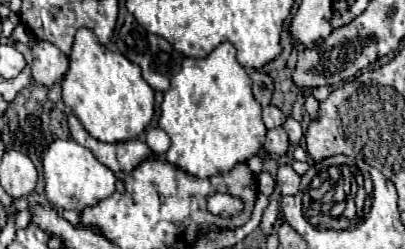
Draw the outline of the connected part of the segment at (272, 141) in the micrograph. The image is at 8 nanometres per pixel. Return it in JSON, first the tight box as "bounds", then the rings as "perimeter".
{"bounds":[264,128,288,158],"perimeter":[[[274,128],[266,134],[266,142],[264,142],[264,150],[276,158],[284,156],[288,150],[288,134],[284,128]]]}

